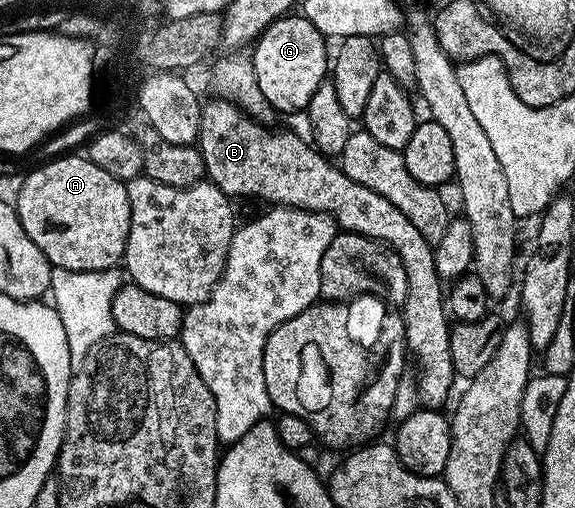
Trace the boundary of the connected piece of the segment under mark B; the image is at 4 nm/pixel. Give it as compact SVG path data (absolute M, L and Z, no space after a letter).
M212 99L201 106L201 126L196 139L196 146L201 150L205 175L219 191L223 191L230 199L236 197L258 197L261 201L269 201L270 206L286 205L292 209L306 209L316 213L325 213L337 223L338 230L346 233L362 233L372 237L382 245L394 249L405 268L407 275L407 295L399 309L401 326L405 329L403 338L408 356L417 360L415 384L417 400L426 409L441 409L453 389L455 374L453 371L453 352L451 351L451 318L447 312L447 293L443 288L443 279L437 274L435 263L435 246L411 224L411 219L395 207L395 203L383 199L371 187L363 187L363 183L355 183L341 169L340 164L334 163L325 154L320 153L308 140L305 141L297 133L288 133L285 129L270 127L262 124L256 118L242 112L240 106L231 101Z

